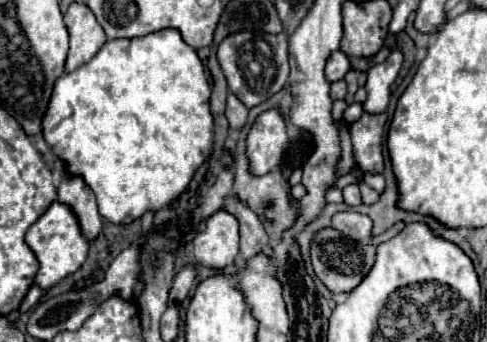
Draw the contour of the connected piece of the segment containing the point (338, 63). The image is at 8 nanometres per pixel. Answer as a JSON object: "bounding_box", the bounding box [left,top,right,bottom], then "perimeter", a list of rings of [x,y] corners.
{"bounding_box":[326,51,350,83],"perimeter":[[[334,51],[326,61],[326,79],[330,83],[340,81],[348,71],[350,71],[350,59],[342,51]]]}

